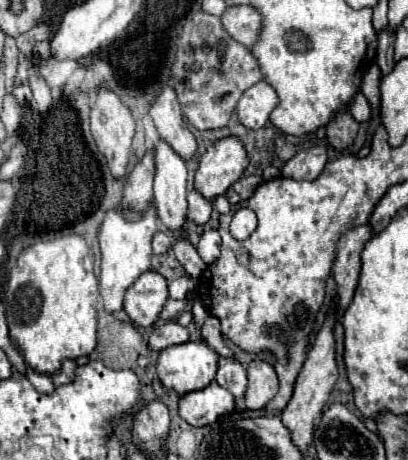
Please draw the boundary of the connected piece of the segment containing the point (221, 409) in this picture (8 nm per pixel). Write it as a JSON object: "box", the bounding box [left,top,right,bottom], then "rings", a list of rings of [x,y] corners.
{"box":[180,382,234,426],"rings":[[[210,382],[202,390],[186,392],[180,398],[180,416],[190,426],[208,426],[214,424],[220,416],[230,414],[234,410],[234,396],[218,386],[218,382]]]}

